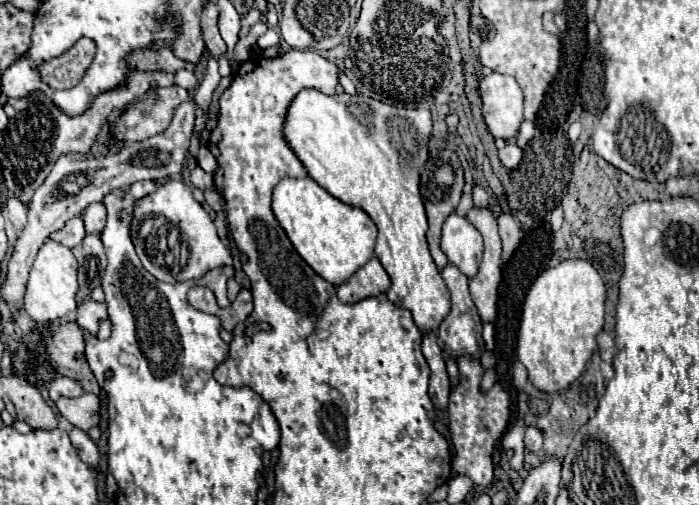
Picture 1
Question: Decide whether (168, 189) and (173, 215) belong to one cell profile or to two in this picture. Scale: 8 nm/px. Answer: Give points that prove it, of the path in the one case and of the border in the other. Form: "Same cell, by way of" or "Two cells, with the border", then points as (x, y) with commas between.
Same cell, by way of (172, 206)

